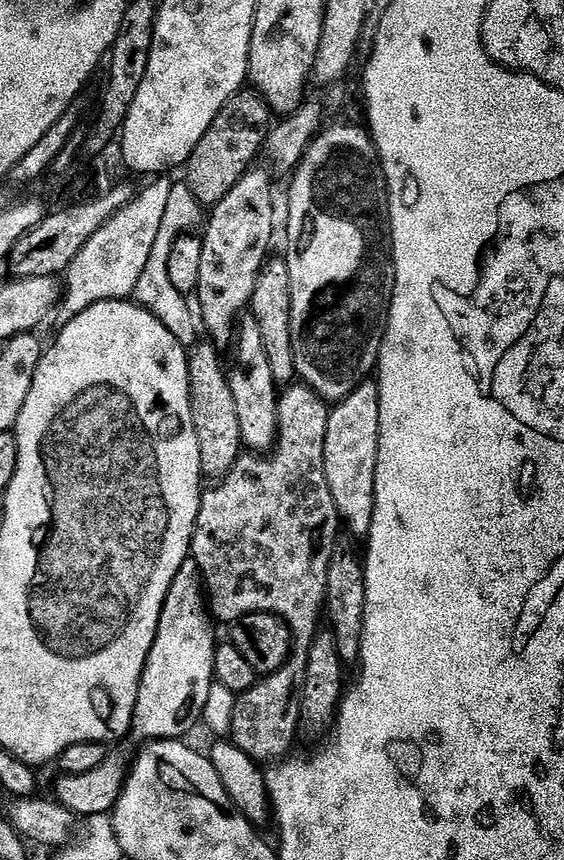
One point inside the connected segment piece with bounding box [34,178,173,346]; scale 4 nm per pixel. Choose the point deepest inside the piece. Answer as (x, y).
(108, 267)

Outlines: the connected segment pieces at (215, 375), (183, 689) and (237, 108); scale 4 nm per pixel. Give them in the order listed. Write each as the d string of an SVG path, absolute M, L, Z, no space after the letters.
M197 342L187 349L190 378L190 414L198 434L200 471L212 482L227 476L242 455L238 410L234 410L234 394L230 394L226 364L220 361L221 351L211 342Z
M195 563L181 566L168 591L164 609L158 622L154 646L148 655L140 689L136 699L131 731L141 736L141 741L179 740L204 719L207 699L214 683L212 671L216 657L217 637L212 637L208 625L206 596Z
M252 90L237 92L232 99L226 102L226 106L222 106L222 110L214 118L210 130L206 130L206 134L202 134L198 146L192 152L186 165L188 189L194 194L194 198L198 198L201 206L214 206L218 202L222 202L222 198L226 198L226 194L230 194L230 190L234 190L236 183L248 173L248 169L257 163L256 155L261 155L264 142L269 134L268 116L270 117L268 104Z

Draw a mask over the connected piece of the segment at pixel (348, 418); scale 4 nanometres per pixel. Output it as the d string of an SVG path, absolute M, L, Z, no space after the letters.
M375 383L359 384L350 395L339 401L328 413L326 442L324 443L324 473L330 494L336 503L343 527L353 532L353 537L367 537L372 528L376 505L376 459L380 449L380 389Z

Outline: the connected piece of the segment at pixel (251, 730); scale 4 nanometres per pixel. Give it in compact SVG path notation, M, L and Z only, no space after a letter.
M269 675L236 696L230 740L257 762L276 762L287 757L291 753L288 751L292 748L296 728L298 732L298 684L284 675Z

